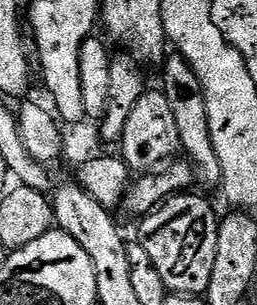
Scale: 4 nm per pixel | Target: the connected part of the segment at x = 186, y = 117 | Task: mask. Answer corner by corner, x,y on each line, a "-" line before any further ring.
168,54
163,65
161,87
165,91
166,97
169,98
173,117
176,118
180,148
185,155
187,153
186,158
193,164
193,171
198,182
200,179
203,184
216,188
222,182
223,170
220,159
213,149
212,135
209,133
208,110
205,106
205,95
204,90
201,89
201,81
197,77
197,73
193,73
189,61
185,61
183,55

